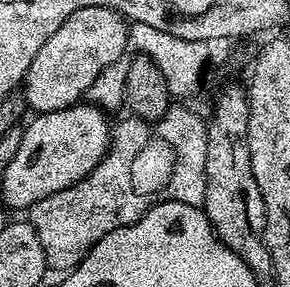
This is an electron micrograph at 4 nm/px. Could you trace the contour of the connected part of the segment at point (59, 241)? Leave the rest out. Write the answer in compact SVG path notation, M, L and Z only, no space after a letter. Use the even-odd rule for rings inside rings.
M178 107L168 109L165 116L152 125L140 121L134 115L128 118L128 121L114 126L111 148L90 175L73 183L73 187L65 187L65 191L57 191L57 195L49 195L49 199L41 199L31 206L29 220L37 231L37 239L41 239L48 270L74 269L94 245L105 239L105 235L109 235L109 231L117 231L117 227L125 227L141 219L141 215L145 215L145 211L149 211L157 203L176 201L202 206L205 199L207 150L207 127L204 118L199 118L191 109Z

